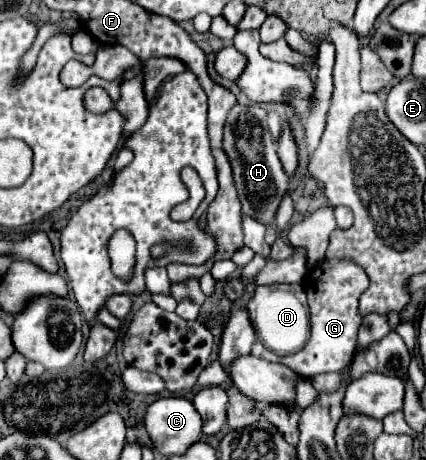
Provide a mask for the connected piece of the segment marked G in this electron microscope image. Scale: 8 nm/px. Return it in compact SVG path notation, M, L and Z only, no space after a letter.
M323 260L315 268L315 272L309 272L307 284L311 284L311 286L305 286L309 308L311 308L311 338L305 344L305 348L299 350L297 354L281 358L269 352L261 342L255 342L251 354L263 360L285 364L303 378L313 378L317 374L327 374L327 372L341 372L353 360L355 336L363 320L363 316L359 314L359 296L369 286L367 274L363 272L361 266L349 260L333 260L333 262Z

